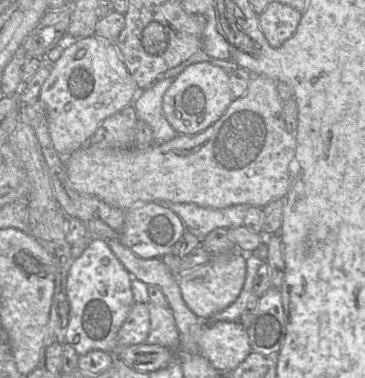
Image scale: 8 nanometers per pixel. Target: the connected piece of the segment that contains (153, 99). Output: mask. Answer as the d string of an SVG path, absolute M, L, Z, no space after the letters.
M163 78L148 89L139 90L133 102L138 118L152 130L154 143L163 144L179 135L167 121L163 112L163 96L175 78Z

